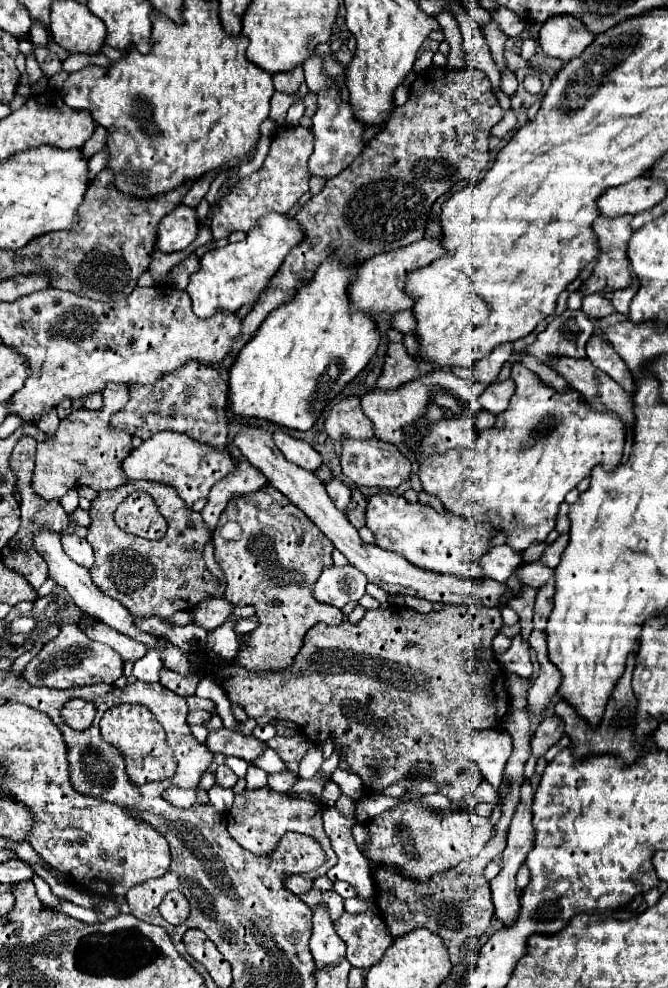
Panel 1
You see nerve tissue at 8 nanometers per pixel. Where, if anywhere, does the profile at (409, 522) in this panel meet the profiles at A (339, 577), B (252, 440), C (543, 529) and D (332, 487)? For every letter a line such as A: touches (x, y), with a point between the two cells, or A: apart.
A: apart
B: touches (424, 568)
C: touches (472, 521)
D: apart

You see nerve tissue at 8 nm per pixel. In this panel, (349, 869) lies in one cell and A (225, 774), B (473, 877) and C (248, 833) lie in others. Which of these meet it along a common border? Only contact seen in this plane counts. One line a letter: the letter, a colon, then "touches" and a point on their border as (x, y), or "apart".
A: apart
B: touches (373, 885)
C: touches (329, 840)

